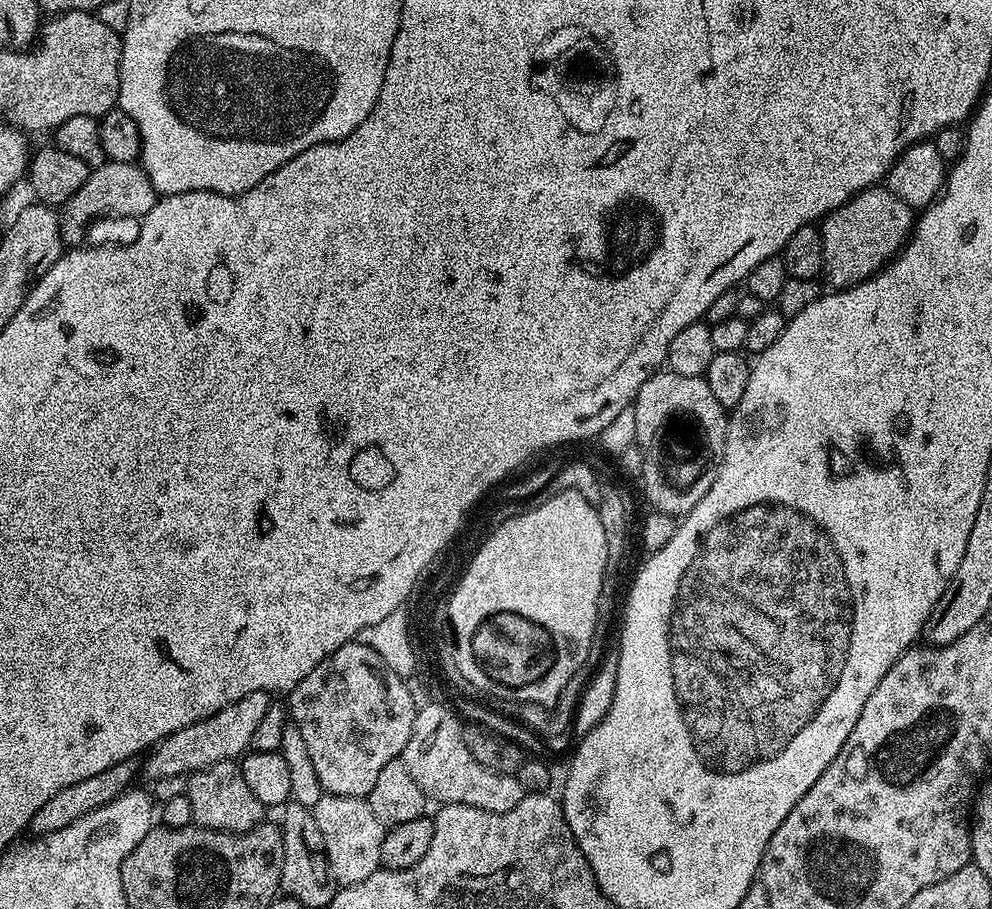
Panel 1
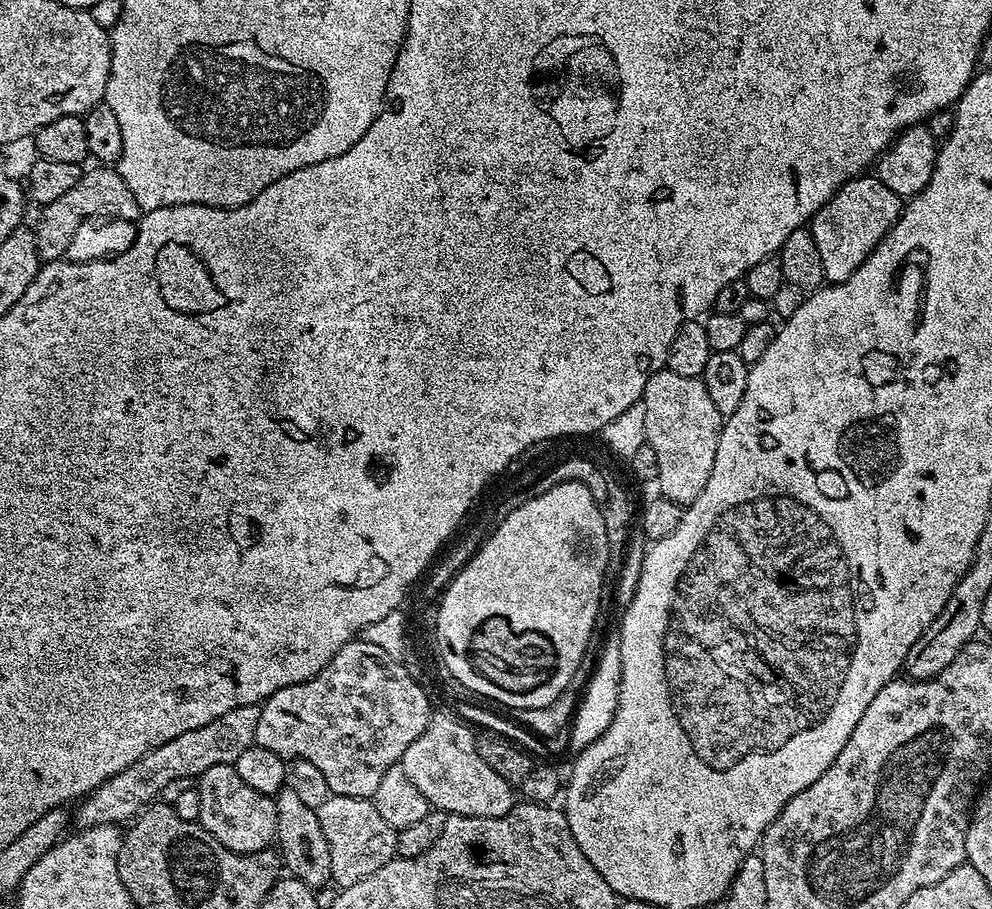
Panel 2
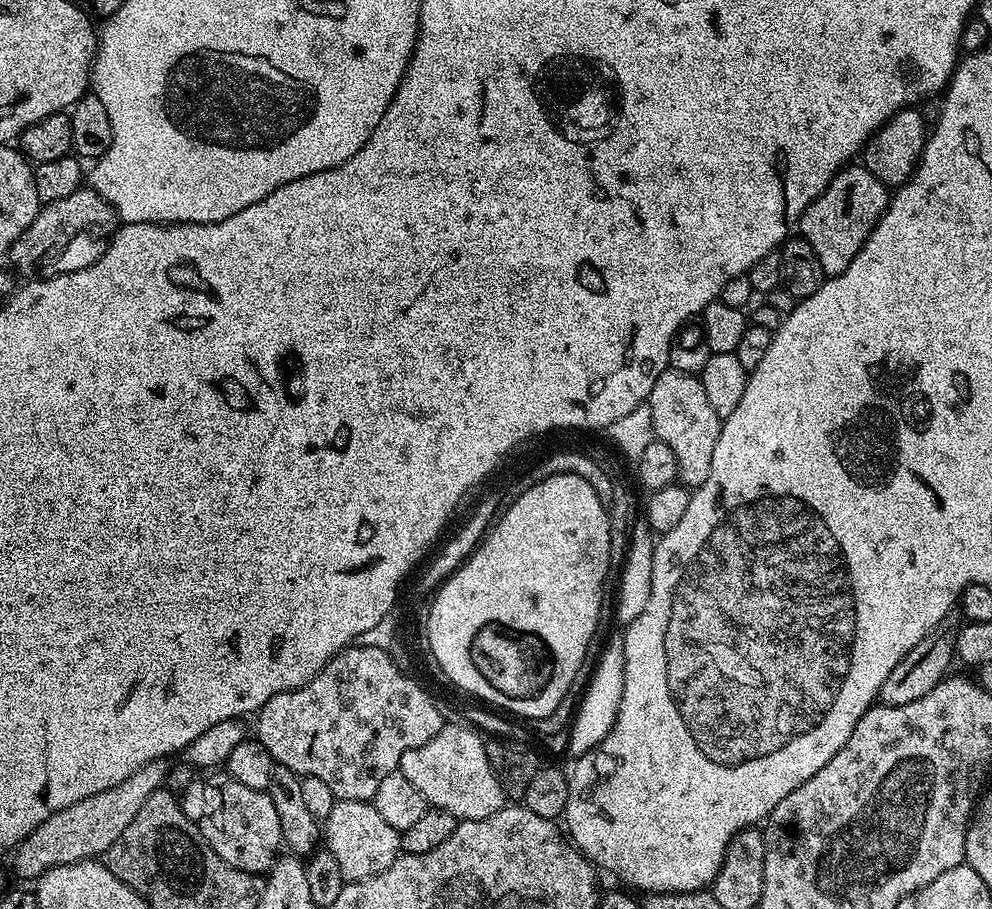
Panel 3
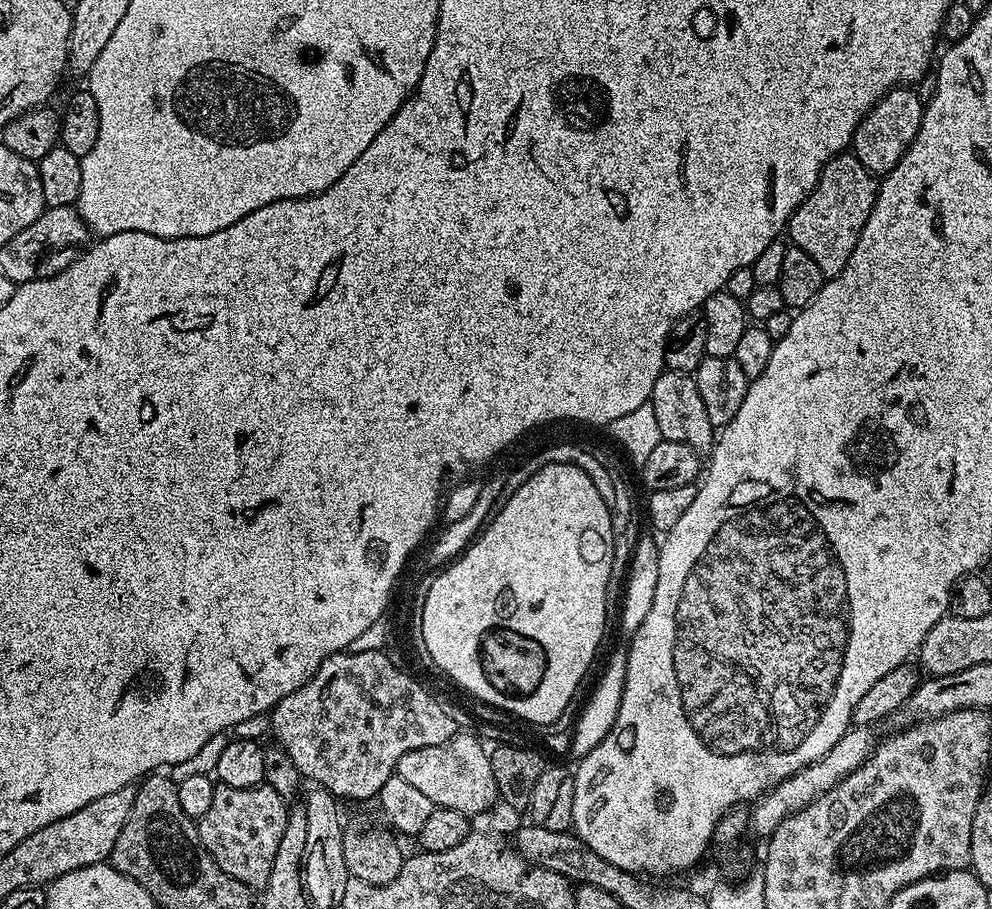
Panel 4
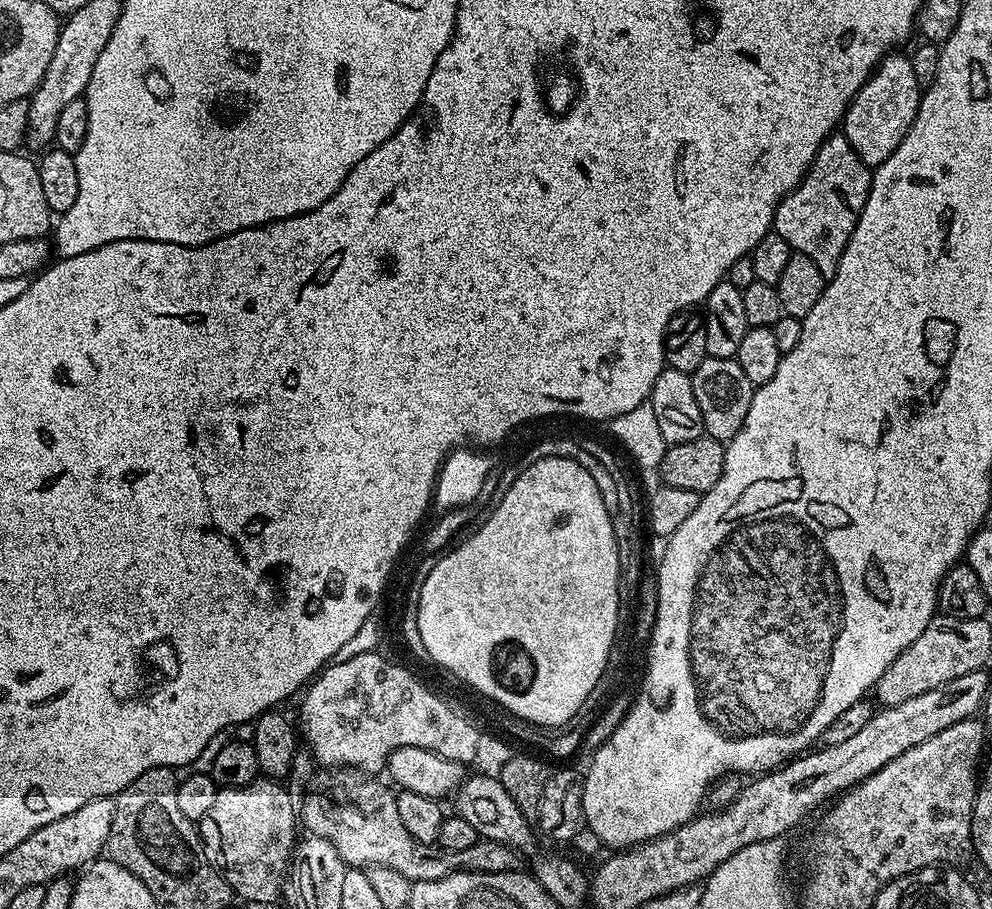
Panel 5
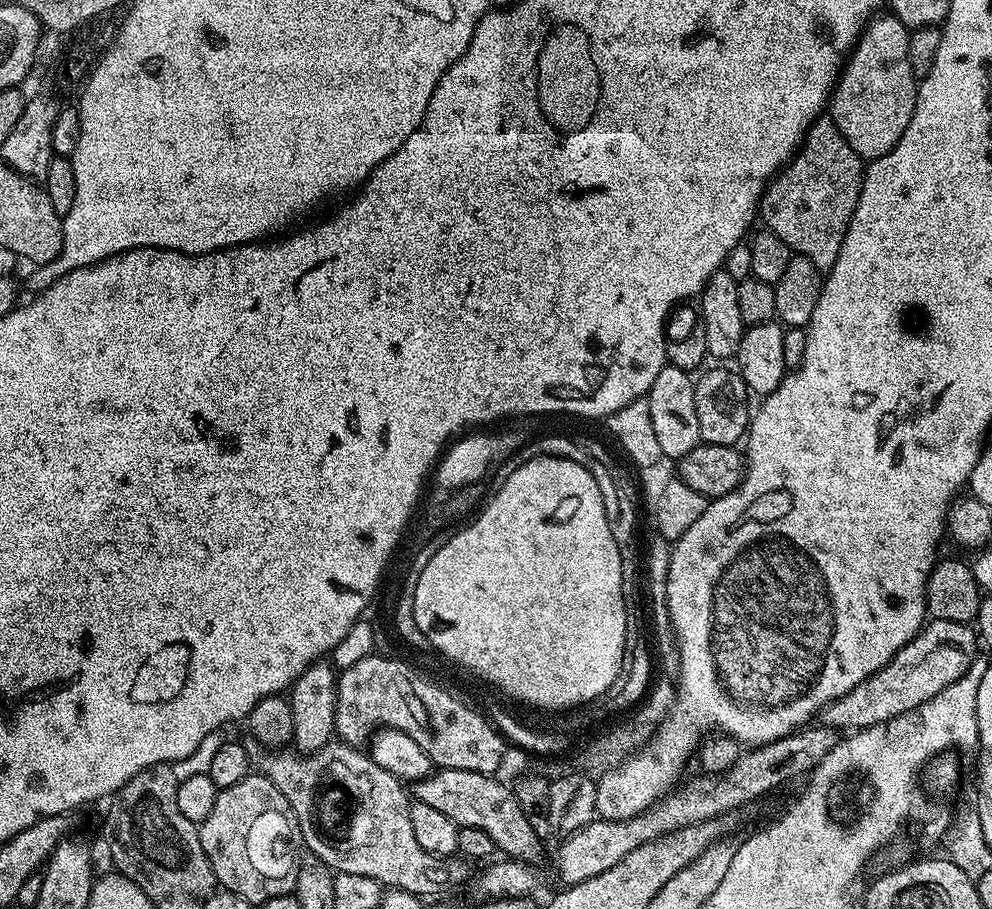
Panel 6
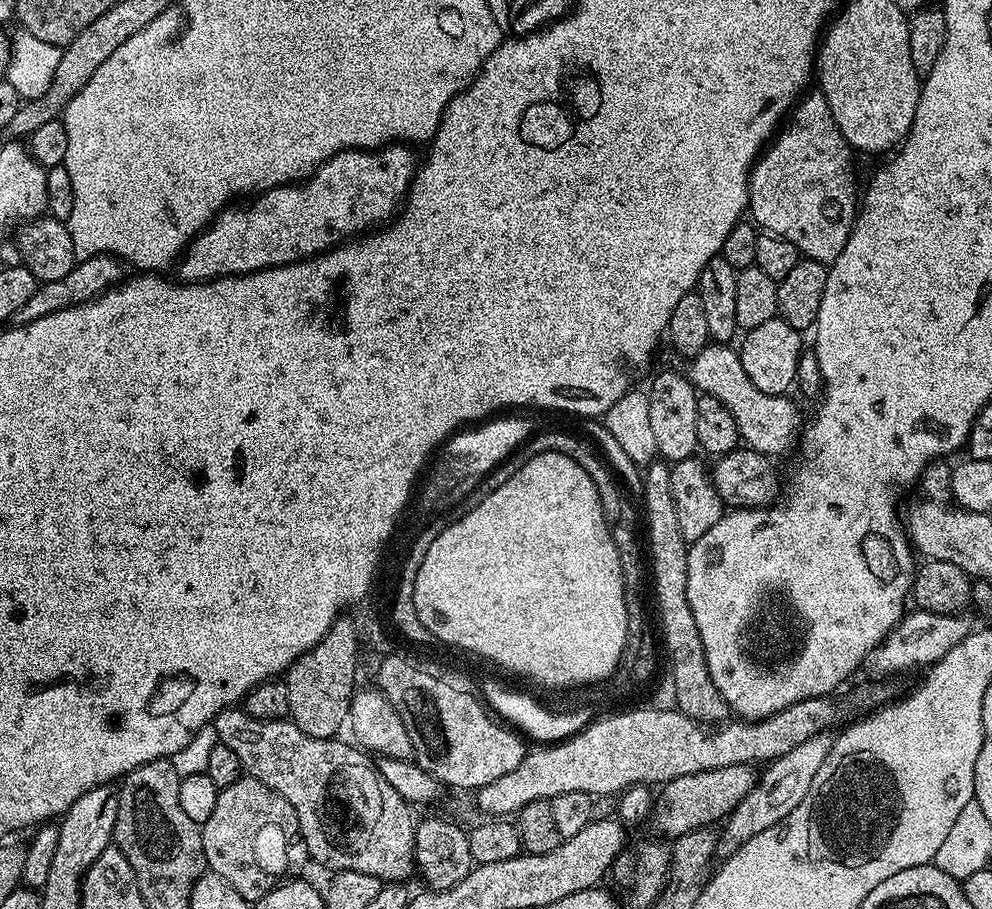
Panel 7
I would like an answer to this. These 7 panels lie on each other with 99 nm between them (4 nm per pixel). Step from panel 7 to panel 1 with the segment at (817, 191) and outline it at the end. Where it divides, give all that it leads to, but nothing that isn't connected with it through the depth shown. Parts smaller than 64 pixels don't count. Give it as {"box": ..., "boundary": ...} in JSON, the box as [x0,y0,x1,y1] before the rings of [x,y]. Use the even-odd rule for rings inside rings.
{"box":[819,186,914,290],"boundary":[[[873,186],[862,190],[857,196],[829,212],[819,225],[824,251],[823,275],[828,276],[831,287],[836,290],[843,290],[853,284],[861,284],[863,280],[872,279],[904,247],[913,227],[914,209],[906,206],[906,202],[902,202],[902,198],[889,192],[887,187]]]}

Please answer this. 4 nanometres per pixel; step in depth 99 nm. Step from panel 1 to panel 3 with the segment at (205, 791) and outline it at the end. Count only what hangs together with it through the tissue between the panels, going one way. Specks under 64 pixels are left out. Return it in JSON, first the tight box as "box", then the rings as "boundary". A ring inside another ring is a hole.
{"box":[198,770,282,874],"boundary":[[[216,770],[209,776],[212,777],[204,780],[206,807],[198,827],[210,850],[214,850],[222,862],[238,870],[266,874],[276,863],[281,851],[279,848],[282,848],[278,810],[274,810],[274,802],[270,802],[267,792],[250,790],[250,786],[234,782],[227,771]]]}

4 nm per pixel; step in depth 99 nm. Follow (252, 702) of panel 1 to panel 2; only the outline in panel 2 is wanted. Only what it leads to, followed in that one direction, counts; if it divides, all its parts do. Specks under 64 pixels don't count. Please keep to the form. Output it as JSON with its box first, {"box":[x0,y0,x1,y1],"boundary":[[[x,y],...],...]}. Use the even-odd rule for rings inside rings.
{"box":[74,704,260,828],"boundary":[[[260,704],[238,706],[238,710],[230,710],[230,714],[222,714],[222,718],[214,718],[214,722],[206,722],[206,726],[198,726],[198,730],[186,730],[186,734],[178,734],[178,738],[170,738],[170,742],[162,742],[154,750],[150,750],[138,762],[126,766],[114,778],[102,782],[87,796],[79,801],[80,809],[74,812],[74,820],[80,828],[93,828],[99,824],[123,825],[140,815],[149,804],[159,797],[162,786],[174,782],[174,778],[199,778],[210,766],[235,764],[236,759],[251,744],[256,743]]]}

